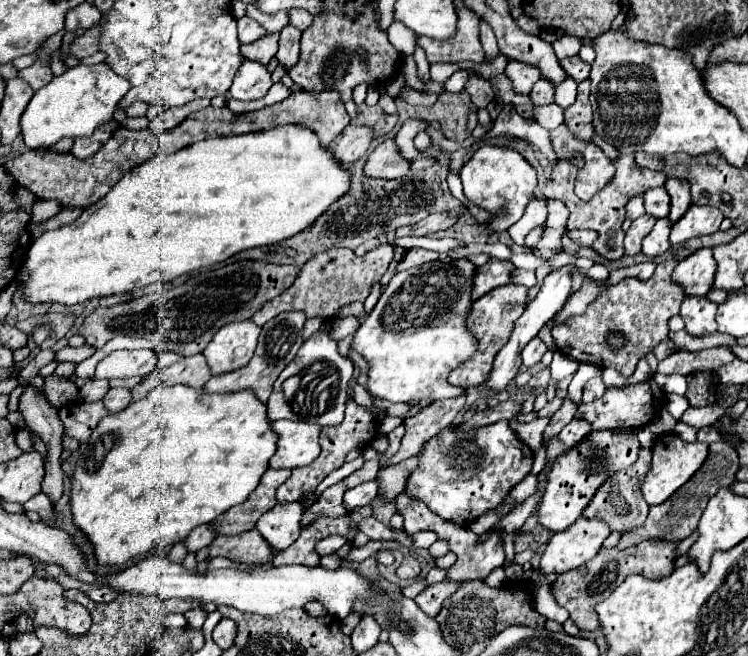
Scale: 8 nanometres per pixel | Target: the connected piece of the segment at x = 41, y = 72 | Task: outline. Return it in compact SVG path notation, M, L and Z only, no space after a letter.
M36 61L32 67L18 71L18 77L20 77L22 81L26 81L34 91L38 91L38 89L42 89L48 81L52 81L54 75L52 75L52 71L50 71L50 67L48 67L46 63Z

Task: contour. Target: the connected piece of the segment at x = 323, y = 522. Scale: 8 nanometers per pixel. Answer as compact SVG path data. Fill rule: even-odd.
M346 513L338 519L326 517L324 519L314 519L310 525L306 525L300 533L300 537L284 551L274 555L272 565L292 565L292 563L302 563L302 565L318 565L320 555L316 553L316 543L332 533L348 535L352 527L352 517Z

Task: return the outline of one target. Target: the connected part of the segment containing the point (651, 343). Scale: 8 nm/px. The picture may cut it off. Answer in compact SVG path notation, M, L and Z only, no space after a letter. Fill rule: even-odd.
M666 259L658 263L654 275L648 281L640 281L638 277L628 277L602 293L584 315L566 321L566 325L556 325L552 329L552 337L562 355L568 355L580 363L594 363L602 369L614 367L624 377L630 377L636 369L636 363L642 355L652 351L660 341L670 339L668 319L680 311L680 303L684 299L684 287L672 279L672 271L678 265L676 259ZM610 331L622 331L632 349L610 351L604 343L604 337Z

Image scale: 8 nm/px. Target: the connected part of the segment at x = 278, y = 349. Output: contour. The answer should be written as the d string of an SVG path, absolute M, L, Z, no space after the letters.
M286 311L280 313L278 317L274 317L272 321L268 321L262 327L260 339L258 339L258 349L254 353L254 357L250 359L248 365L230 371L230 373L222 373L222 375L214 375L204 387L210 393L230 393L230 391L240 391L240 389L254 389L256 397L260 401L266 401L272 393L272 383L278 379L278 373L294 359L298 347L302 345L302 327L304 327L306 315L302 311Z

